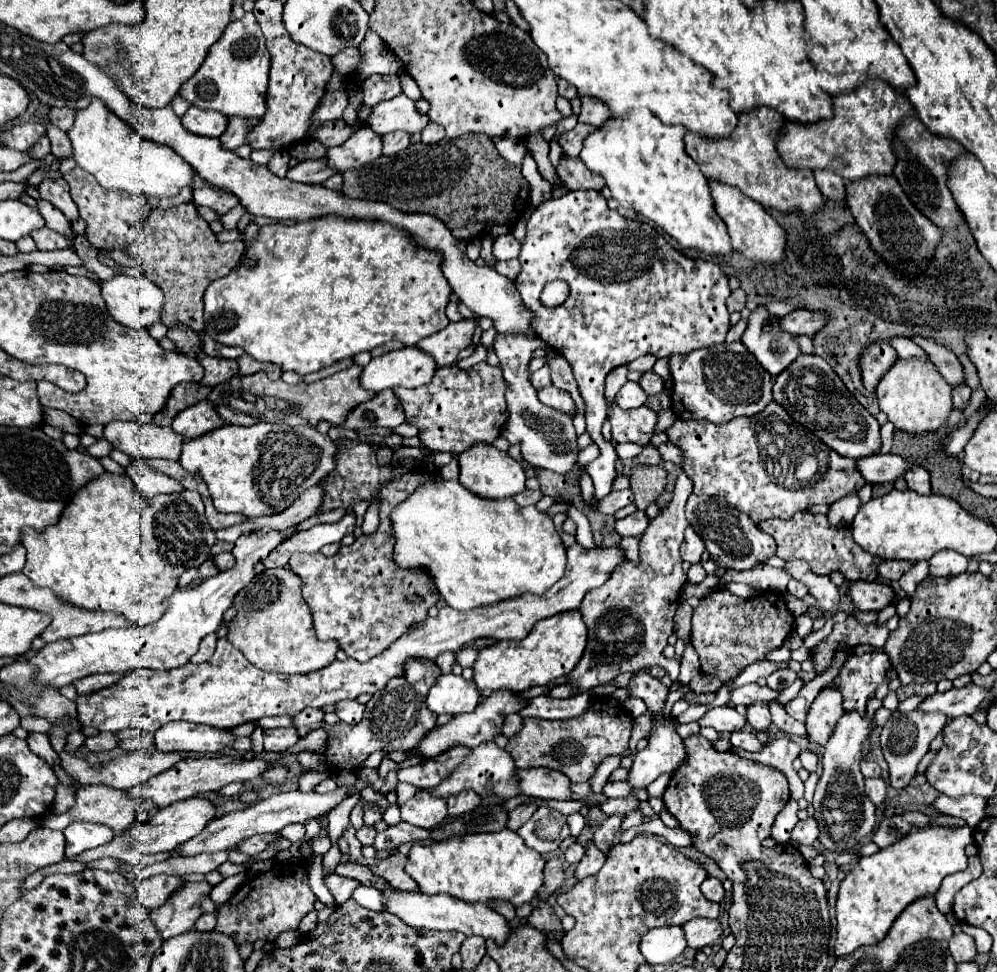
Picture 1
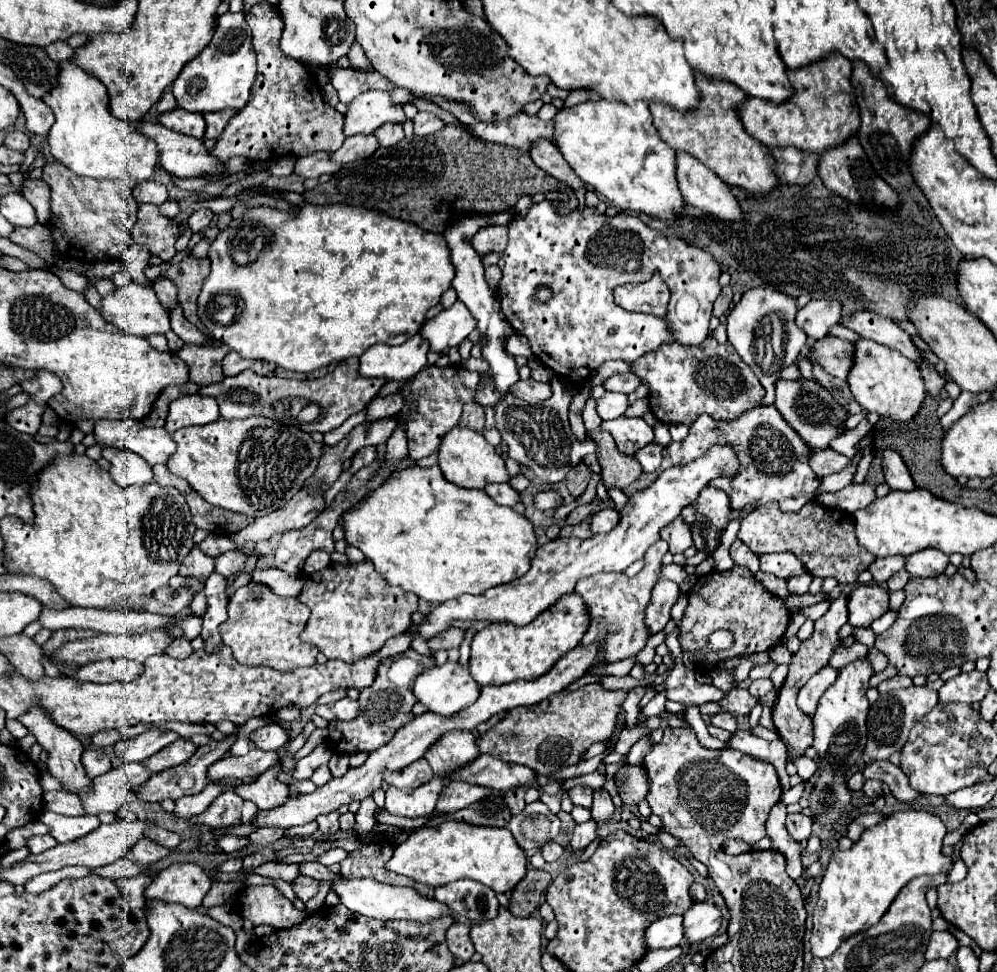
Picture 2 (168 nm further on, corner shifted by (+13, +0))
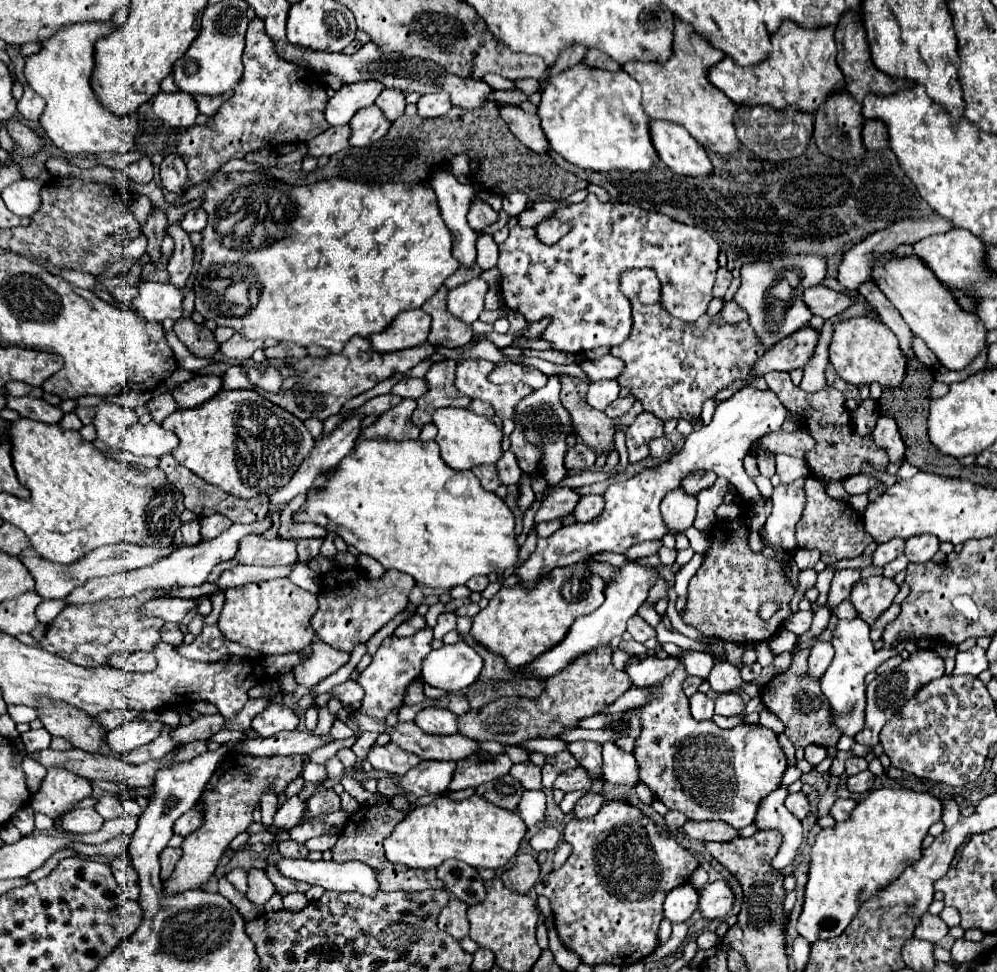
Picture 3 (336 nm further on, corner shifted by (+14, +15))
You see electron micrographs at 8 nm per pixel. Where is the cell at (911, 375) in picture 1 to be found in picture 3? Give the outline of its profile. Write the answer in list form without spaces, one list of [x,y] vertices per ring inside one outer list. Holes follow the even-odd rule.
[[[848,318],[834,324],[828,352],[830,364],[848,384],[870,386],[872,382],[880,382],[882,388],[896,388],[902,384],[902,376],[906,372],[906,356],[898,348],[898,338],[894,332],[890,332],[890,328],[886,328],[882,322],[872,318]]]

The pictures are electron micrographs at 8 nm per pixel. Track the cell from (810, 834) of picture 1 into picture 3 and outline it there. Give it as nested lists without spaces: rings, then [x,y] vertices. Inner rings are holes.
[[[796,792],[796,794],[788,794],[788,798],[786,798],[786,808],[788,808],[798,820],[802,820],[802,818],[806,818],[808,812],[810,812],[810,802],[808,802],[808,798],[806,798],[804,792]]]

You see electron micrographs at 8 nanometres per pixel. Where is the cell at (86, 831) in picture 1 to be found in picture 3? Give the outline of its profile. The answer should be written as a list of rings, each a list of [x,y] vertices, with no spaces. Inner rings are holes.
[[[76,808],[62,818],[60,828],[76,834],[86,834],[86,832],[98,832],[102,824],[104,818],[94,808]]]

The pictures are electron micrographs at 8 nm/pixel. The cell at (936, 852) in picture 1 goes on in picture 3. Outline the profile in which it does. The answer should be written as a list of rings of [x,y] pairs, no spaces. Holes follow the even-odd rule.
[[[876,788],[876,790],[870,792],[870,796],[866,796],[864,800],[858,802],[858,806],[852,810],[852,814],[850,814],[844,822],[838,822],[834,828],[824,828],[824,830],[816,836],[816,842],[812,844],[812,850],[810,850],[810,868],[808,868],[808,882],[806,882],[806,888],[804,888],[804,904],[802,904],[802,914],[800,914],[798,924],[796,924],[798,934],[800,934],[802,938],[806,938],[810,944],[816,942],[816,940],[828,940],[828,938],[840,936],[840,934],[846,930],[846,926],[850,924],[850,920],[854,918],[854,914],[858,912],[858,908],[860,908],[860,904],[862,904],[864,900],[868,900],[874,892],[878,892],[880,888],[884,888],[886,884],[890,884],[894,878],[898,878],[900,872],[902,872],[908,864],[912,864],[914,860],[920,858],[922,840],[924,840],[924,836],[928,834],[928,828],[930,828],[934,822],[940,820],[940,816],[942,816],[942,802],[940,802],[940,798],[938,798],[936,794],[932,794],[932,792],[914,792],[914,790],[908,790],[908,788]]]

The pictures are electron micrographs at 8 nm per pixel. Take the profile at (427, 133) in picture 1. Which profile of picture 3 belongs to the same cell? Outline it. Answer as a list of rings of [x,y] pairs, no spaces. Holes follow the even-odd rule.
[[[436,92],[436,94],[424,94],[418,100],[418,114],[426,116],[426,118],[434,118],[434,116],[442,116],[452,108],[450,96],[446,92]]]

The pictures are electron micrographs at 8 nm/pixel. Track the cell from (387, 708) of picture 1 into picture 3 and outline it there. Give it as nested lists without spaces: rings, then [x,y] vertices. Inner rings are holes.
[[[422,628],[418,630],[418,634],[410,636],[410,638],[396,638],[396,636],[388,636],[378,652],[372,658],[372,664],[360,674],[358,684],[364,688],[364,704],[360,708],[360,712],[366,712],[374,718],[384,720],[396,706],[400,706],[404,702],[406,696],[406,686],[420,676],[422,672],[422,660],[430,654],[432,646],[432,628]]]

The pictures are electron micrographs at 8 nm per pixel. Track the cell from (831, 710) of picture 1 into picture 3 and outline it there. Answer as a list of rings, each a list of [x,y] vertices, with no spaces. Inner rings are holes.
[[[816,640],[810,648],[810,656],[808,656],[808,668],[810,668],[810,676],[812,678],[820,678],[826,668],[830,666],[830,660],[834,658],[834,648],[830,642],[824,640]]]

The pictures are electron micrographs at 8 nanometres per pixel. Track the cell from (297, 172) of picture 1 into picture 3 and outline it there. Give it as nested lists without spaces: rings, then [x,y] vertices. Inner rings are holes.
[[[330,126],[326,132],[318,134],[314,140],[308,142],[310,156],[332,156],[344,148],[348,148],[350,126]]]

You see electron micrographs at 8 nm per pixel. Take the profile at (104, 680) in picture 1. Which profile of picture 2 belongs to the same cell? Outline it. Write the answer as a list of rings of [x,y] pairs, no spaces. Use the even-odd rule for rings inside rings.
[[[109,659],[103,663],[89,663],[87,667],[79,667],[73,679],[89,681],[89,683],[115,683],[115,681],[131,681],[141,675],[143,665],[131,663],[129,659]]]

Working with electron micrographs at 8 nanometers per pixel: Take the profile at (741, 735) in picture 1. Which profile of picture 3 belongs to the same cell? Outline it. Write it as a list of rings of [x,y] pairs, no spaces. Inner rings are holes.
[[[696,692],[690,698],[690,708],[692,708],[692,716],[696,720],[710,720],[714,716],[714,700],[702,692]]]

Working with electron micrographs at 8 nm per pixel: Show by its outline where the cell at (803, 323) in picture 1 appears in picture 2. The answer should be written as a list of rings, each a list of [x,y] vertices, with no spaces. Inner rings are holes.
[[[835,299],[809,301],[797,311],[797,327],[807,333],[809,339],[823,339],[833,325],[841,321],[841,303]]]

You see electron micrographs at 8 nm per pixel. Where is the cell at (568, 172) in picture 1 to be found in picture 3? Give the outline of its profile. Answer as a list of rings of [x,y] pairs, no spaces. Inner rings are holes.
[[[502,104],[502,106],[498,106],[498,112],[500,112],[502,120],[510,126],[510,132],[522,144],[526,144],[534,152],[546,152],[548,140],[540,128],[540,120],[536,114],[524,112],[516,104]]]

